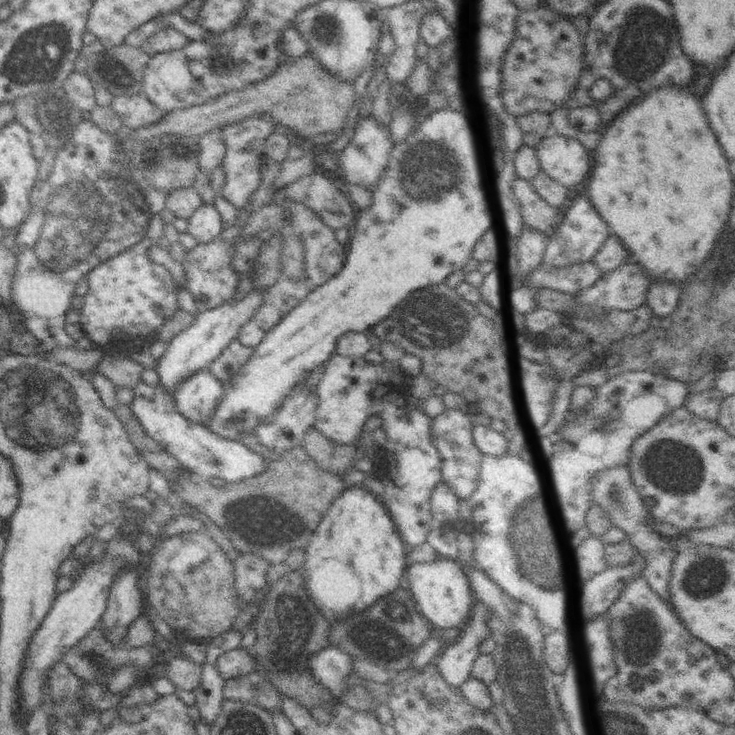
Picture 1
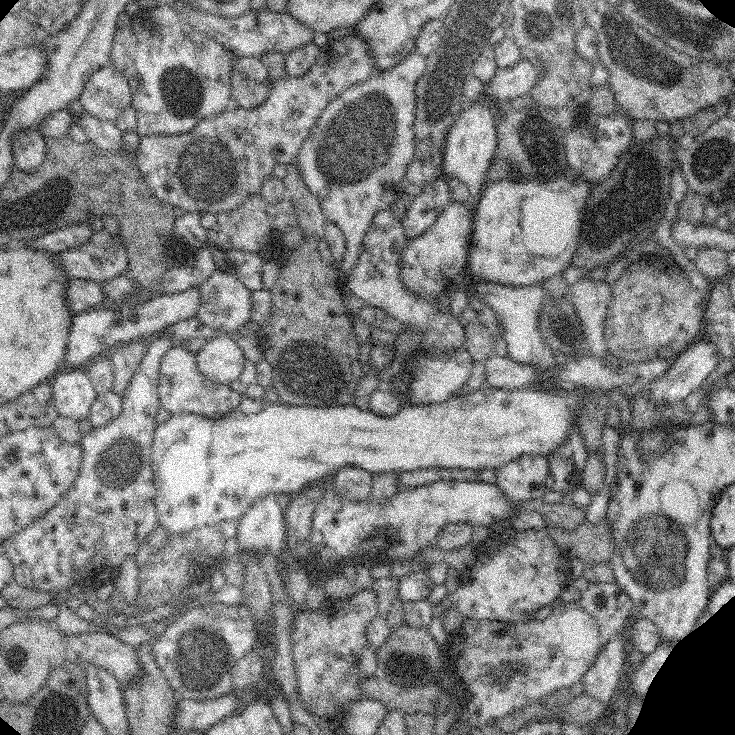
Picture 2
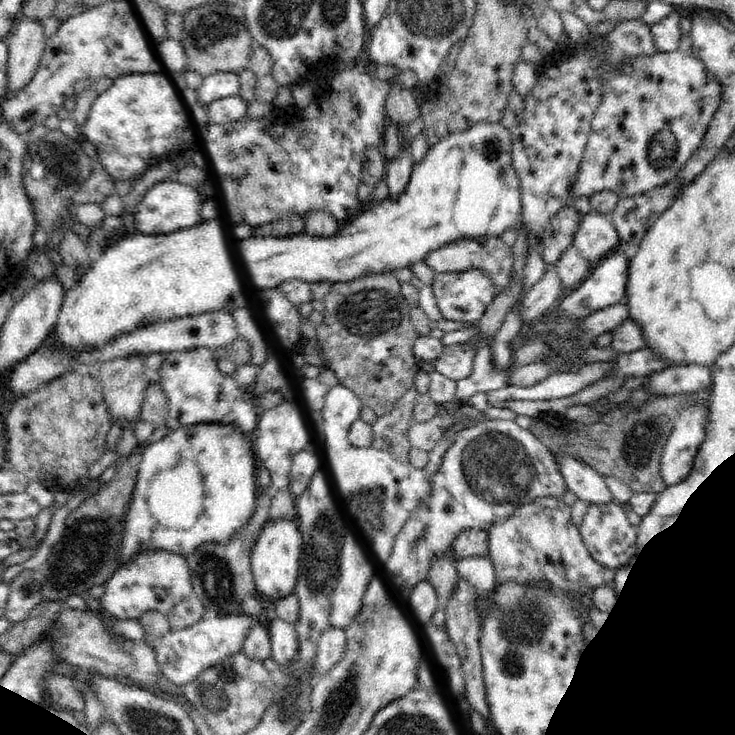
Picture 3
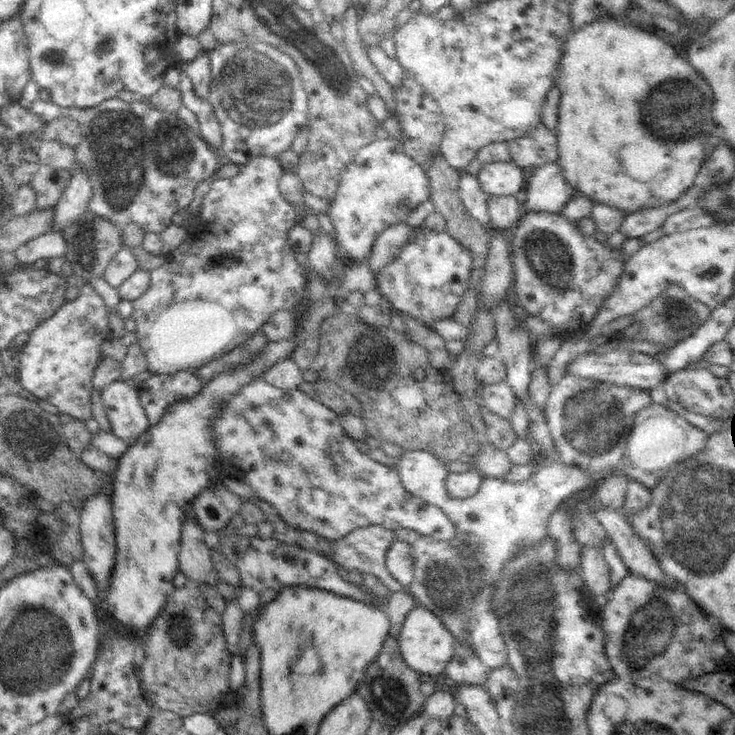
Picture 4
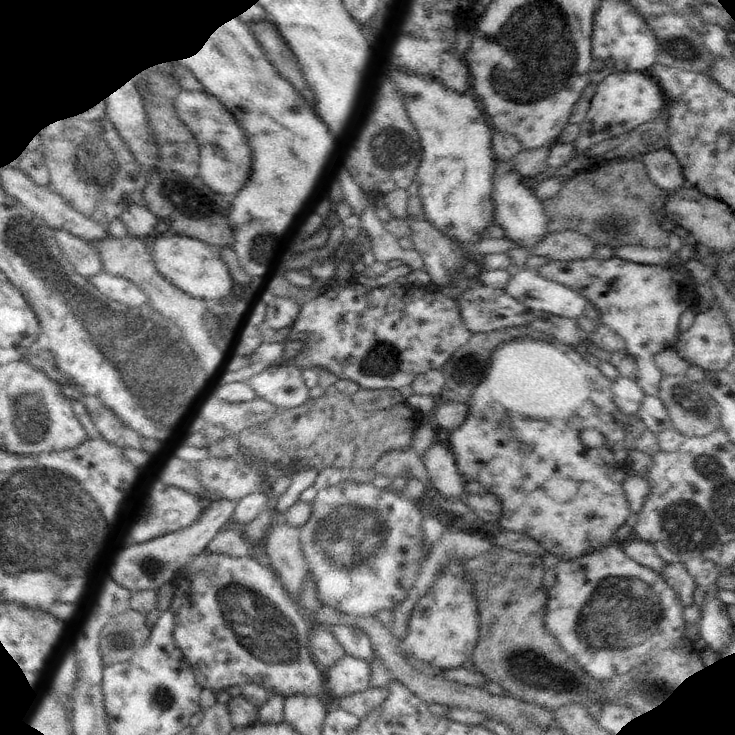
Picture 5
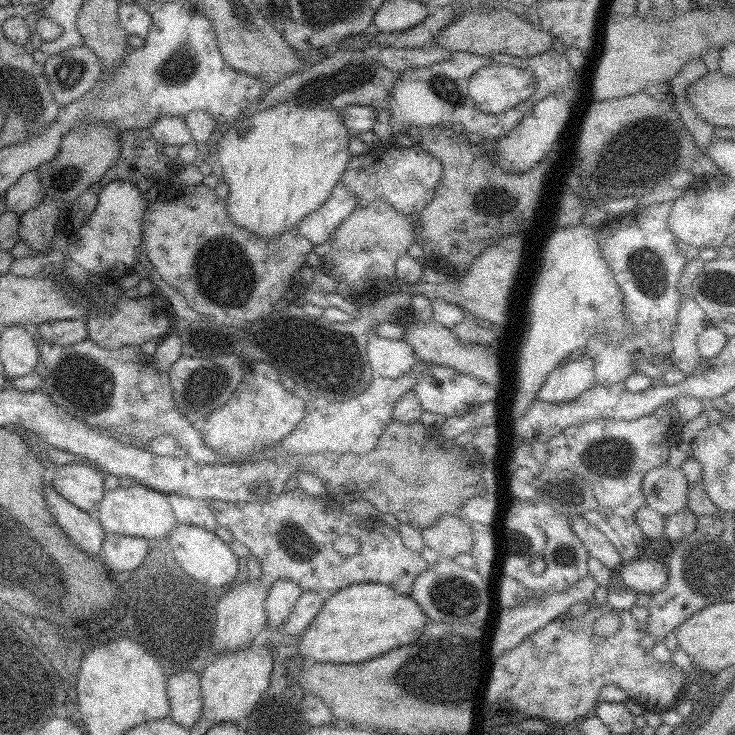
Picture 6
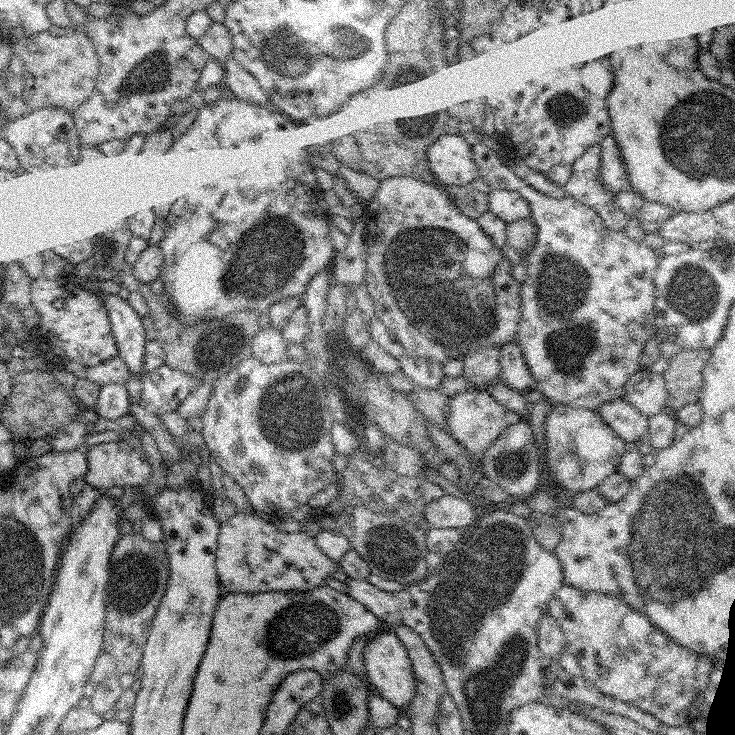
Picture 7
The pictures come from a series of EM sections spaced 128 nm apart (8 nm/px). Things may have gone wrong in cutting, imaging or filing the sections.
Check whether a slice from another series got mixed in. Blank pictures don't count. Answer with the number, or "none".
6

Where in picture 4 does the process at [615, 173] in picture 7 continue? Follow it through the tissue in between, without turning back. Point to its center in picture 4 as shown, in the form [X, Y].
[547, 194]

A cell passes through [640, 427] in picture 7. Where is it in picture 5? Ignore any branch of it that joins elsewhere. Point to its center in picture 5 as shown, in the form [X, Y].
[147, 566]

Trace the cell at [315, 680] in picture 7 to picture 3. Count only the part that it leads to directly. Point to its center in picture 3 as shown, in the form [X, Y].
[156, 582]

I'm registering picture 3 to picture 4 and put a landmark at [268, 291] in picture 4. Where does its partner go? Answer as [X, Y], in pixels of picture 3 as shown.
[329, 204]

